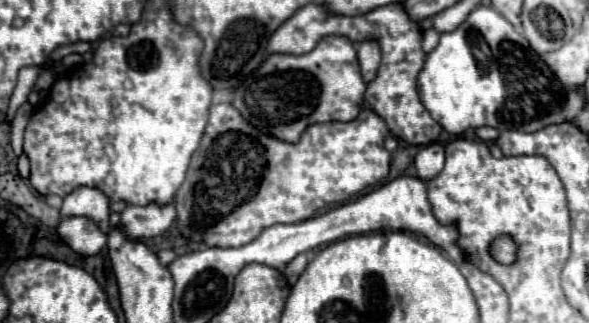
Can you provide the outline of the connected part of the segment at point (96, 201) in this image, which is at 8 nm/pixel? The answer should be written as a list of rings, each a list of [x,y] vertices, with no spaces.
[[[80,186],[72,194],[64,198],[64,204],[60,208],[62,216],[86,216],[92,218],[104,232],[110,230],[108,220],[110,220],[110,198],[98,190],[98,188],[88,188]]]

